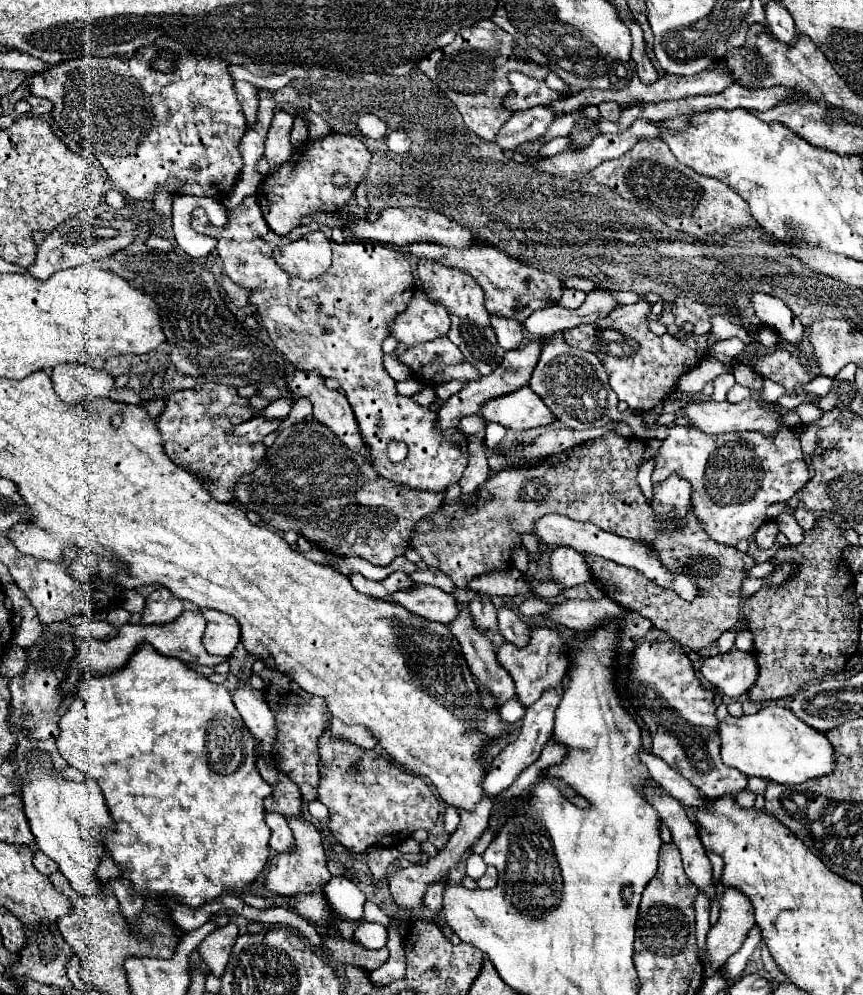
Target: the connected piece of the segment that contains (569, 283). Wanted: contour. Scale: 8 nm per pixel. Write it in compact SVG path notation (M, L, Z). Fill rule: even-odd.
M572 277L563 282L563 287L579 289L588 293L589 291L595 289L595 284L589 278Z

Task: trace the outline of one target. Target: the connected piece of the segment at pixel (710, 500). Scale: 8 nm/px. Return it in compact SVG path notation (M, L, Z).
M675 425L669 429L669 437L661 443L659 451L653 455L653 483L661 483L669 475L677 473L691 483L691 503L693 515L699 519L703 531L721 545L737 545L741 539L751 539L765 519L765 509L773 503L787 503L797 491L801 491L811 479L805 455L801 451L799 439L793 429L781 427L773 437L763 437L759 433L727 433L727 435L703 435L695 427Z

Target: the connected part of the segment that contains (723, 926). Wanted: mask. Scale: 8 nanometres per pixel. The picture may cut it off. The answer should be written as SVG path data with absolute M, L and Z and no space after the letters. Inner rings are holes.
M725 887L719 905L719 921L707 935L707 957L703 959L705 977L711 977L719 963L725 963L733 953L739 951L747 933L755 925L751 901L741 891L731 891L731 887Z

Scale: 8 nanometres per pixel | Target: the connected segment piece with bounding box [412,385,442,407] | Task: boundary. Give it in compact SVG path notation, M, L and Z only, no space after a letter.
M424 385L421 392L412 396L412 399L422 406L428 407L432 403L442 404L441 399L436 395L434 387Z

